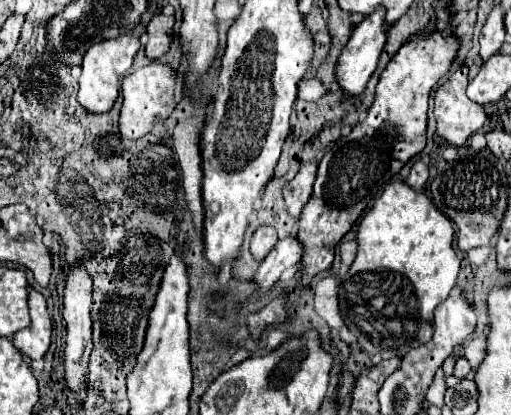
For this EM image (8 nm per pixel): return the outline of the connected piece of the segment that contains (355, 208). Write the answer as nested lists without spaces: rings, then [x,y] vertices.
[[[426,30],[422,38],[414,38],[410,46],[402,46],[380,74],[376,98],[366,120],[356,124],[352,132],[320,160],[314,190],[300,214],[300,230],[296,234],[304,244],[304,284],[318,272],[330,270],[336,244],[354,226],[364,208],[370,206],[374,192],[382,192],[392,176],[424,150],[428,96],[434,84],[450,70],[456,50],[458,40],[454,36],[434,34],[434,30]]]

